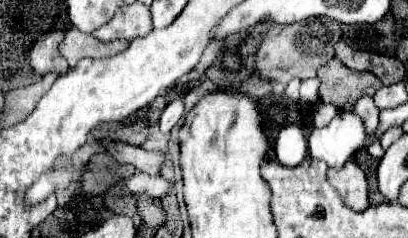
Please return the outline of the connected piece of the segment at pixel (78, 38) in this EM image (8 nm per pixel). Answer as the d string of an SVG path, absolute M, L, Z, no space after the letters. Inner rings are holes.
M69 29L65 33L65 39L63 43L59 45L59 51L61 55L67 59L69 67L75 67L79 59L83 57L93 57L93 59L99 59L99 57L111 57L119 51L123 51L129 43L127 41L111 41L111 43L103 43L99 39L95 39L93 35L87 35L87 33L81 33L79 29Z

